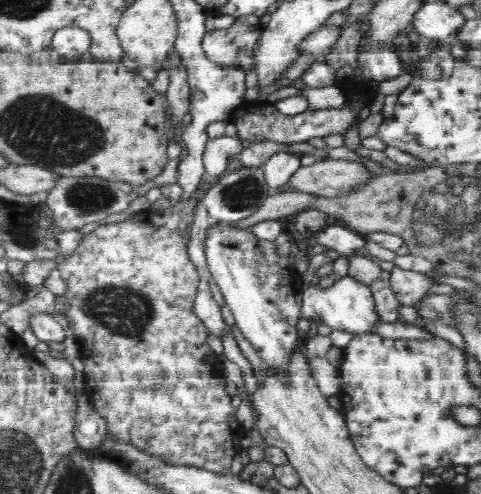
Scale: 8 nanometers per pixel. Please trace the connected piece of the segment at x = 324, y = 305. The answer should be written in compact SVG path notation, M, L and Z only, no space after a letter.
M342 277L328 289L322 289L318 283L310 285L303 291L304 299L301 307L301 317L308 320L320 319L322 323L332 329L350 331L355 336L364 334L375 334L371 328L379 321L375 312L375 301L373 293L368 284L358 283L352 277Z

